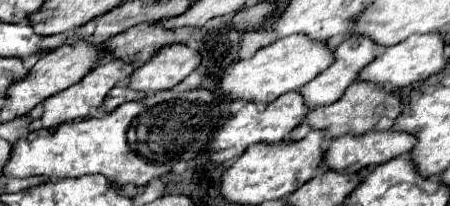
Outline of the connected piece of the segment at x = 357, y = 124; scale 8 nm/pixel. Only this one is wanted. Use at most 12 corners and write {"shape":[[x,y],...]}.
{"shape":[[353,82],[337,102],[309,110],[285,138],[323,130],[327,140],[365,134],[401,112],[387,88]]}

